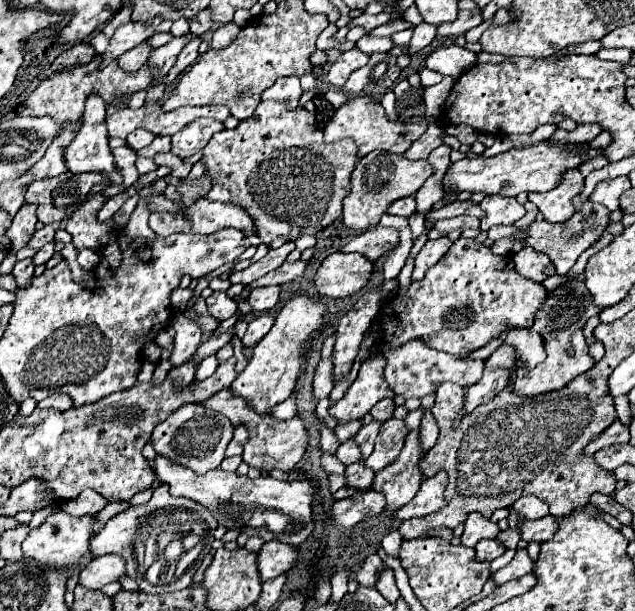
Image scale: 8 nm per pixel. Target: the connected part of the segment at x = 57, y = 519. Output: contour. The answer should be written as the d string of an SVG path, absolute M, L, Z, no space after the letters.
M57 510L39 528L33 528L29 532L29 536L23 542L23 554L39 560L41 564L53 566L53 568L71 568L89 550L89 542L91 542L91 536L93 536L91 534L93 522L95 522L95 516L73 518L73 516L65 514L63 510Z

